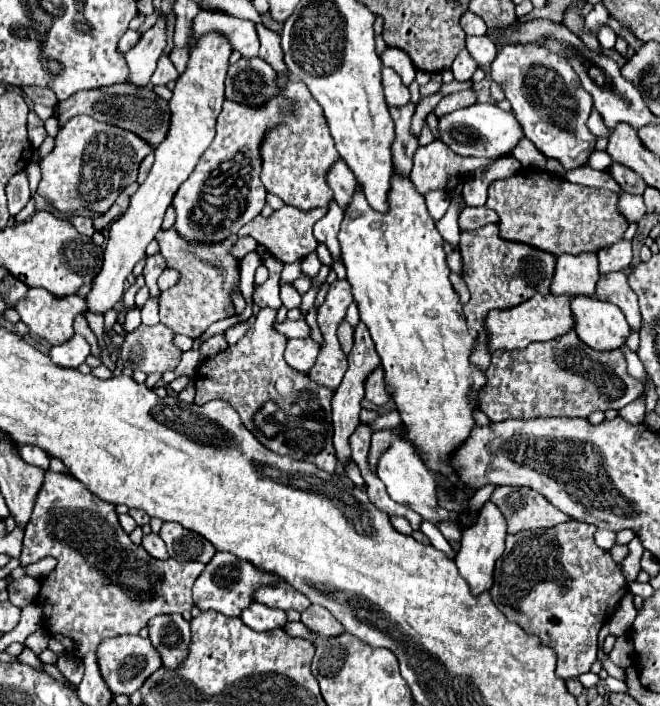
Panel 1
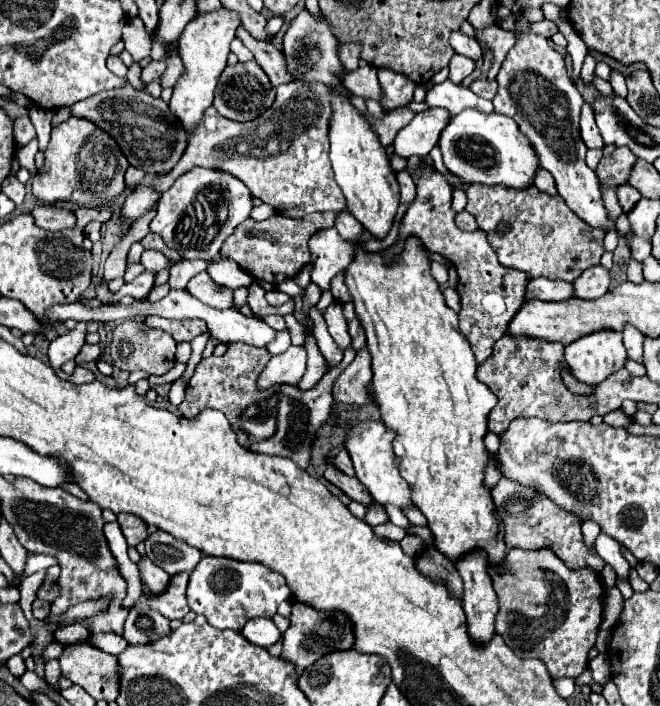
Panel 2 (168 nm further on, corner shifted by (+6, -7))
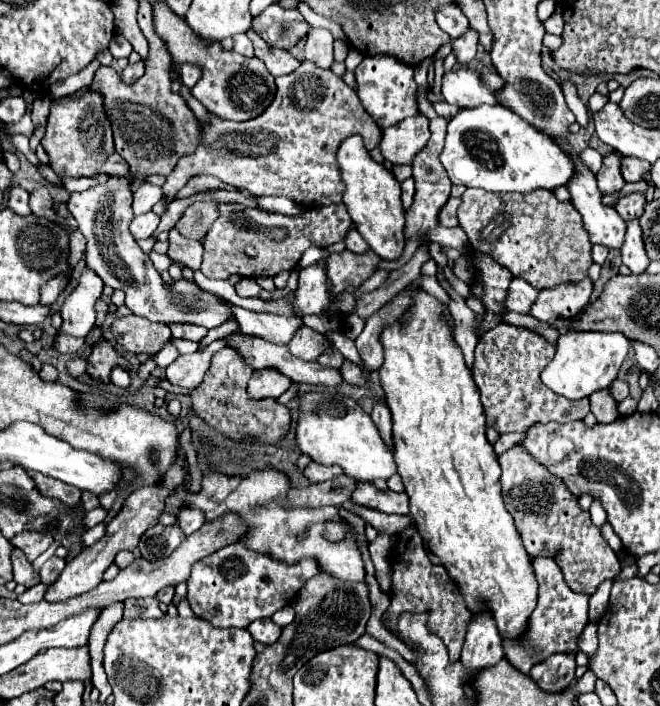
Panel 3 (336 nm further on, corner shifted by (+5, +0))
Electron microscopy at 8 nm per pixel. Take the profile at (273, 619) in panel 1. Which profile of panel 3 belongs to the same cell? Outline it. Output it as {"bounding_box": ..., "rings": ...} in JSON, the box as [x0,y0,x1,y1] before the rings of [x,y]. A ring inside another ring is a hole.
{"bounding_box":[247,619,281,645],"rings":[[[261,619],[261,621],[253,621],[253,625],[249,625],[247,629],[251,633],[251,637],[263,645],[273,645],[279,635],[281,635],[281,627],[277,627],[271,619]]]}

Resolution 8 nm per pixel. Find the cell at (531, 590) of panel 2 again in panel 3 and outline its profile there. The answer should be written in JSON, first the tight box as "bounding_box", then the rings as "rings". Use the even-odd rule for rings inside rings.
{"bounding_box":[503,557,589,673],"rings":[[[537,557],[537,559],[533,559],[533,569],[535,569],[537,583],[539,583],[539,599],[537,599],[535,611],[531,613],[527,633],[519,641],[503,643],[507,661],[521,673],[529,673],[535,663],[545,661],[553,653],[577,653],[577,637],[589,621],[587,619],[589,595],[573,593],[565,585],[563,577],[561,577],[561,569],[557,567],[557,563],[553,559]]]}

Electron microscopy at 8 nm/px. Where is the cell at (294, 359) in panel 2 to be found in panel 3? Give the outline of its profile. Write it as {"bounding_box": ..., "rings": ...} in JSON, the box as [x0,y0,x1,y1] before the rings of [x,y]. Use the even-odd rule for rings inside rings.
{"bounding_box":[247,369,291,399],"rings":[[[261,369],[261,371],[253,371],[247,393],[249,393],[249,399],[267,399],[267,397],[277,399],[289,387],[291,387],[291,379],[287,379],[279,371]]]}

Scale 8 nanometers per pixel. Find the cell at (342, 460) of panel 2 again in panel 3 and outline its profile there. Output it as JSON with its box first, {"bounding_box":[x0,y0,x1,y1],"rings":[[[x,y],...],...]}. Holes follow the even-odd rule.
{"bounding_box":[303,463,341,483],"rings":[[[309,463],[303,471],[303,475],[311,481],[311,483],[321,483],[321,481],[327,481],[327,479],[333,479],[335,475],[341,473],[341,467],[337,469],[337,465],[331,465],[331,467],[325,467],[325,465],[319,465],[319,463]]]}

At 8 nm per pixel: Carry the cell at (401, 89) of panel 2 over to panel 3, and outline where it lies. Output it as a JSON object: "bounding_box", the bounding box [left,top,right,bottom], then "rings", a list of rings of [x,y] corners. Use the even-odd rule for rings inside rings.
{"bounding_box":[355,57,419,129],"rings":[[[363,57],[363,61],[355,67],[357,95],[365,111],[375,119],[375,123],[385,129],[389,125],[399,123],[401,119],[415,117],[419,113],[415,91],[417,85],[413,81],[413,69],[395,57]]]}

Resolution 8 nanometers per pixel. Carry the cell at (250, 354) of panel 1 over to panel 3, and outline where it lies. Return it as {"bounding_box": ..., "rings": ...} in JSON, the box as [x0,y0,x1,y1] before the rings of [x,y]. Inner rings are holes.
{"bounding_box":[193,349,291,445],"rings":[[[221,349],[213,355],[211,367],[205,373],[201,385],[193,389],[193,409],[205,423],[233,441],[241,441],[245,437],[261,437],[265,443],[273,445],[285,437],[291,425],[291,415],[289,409],[285,405],[279,405],[275,399],[251,401],[247,397],[247,381],[251,377],[251,371],[253,369],[243,363],[241,355],[235,349]]]}

